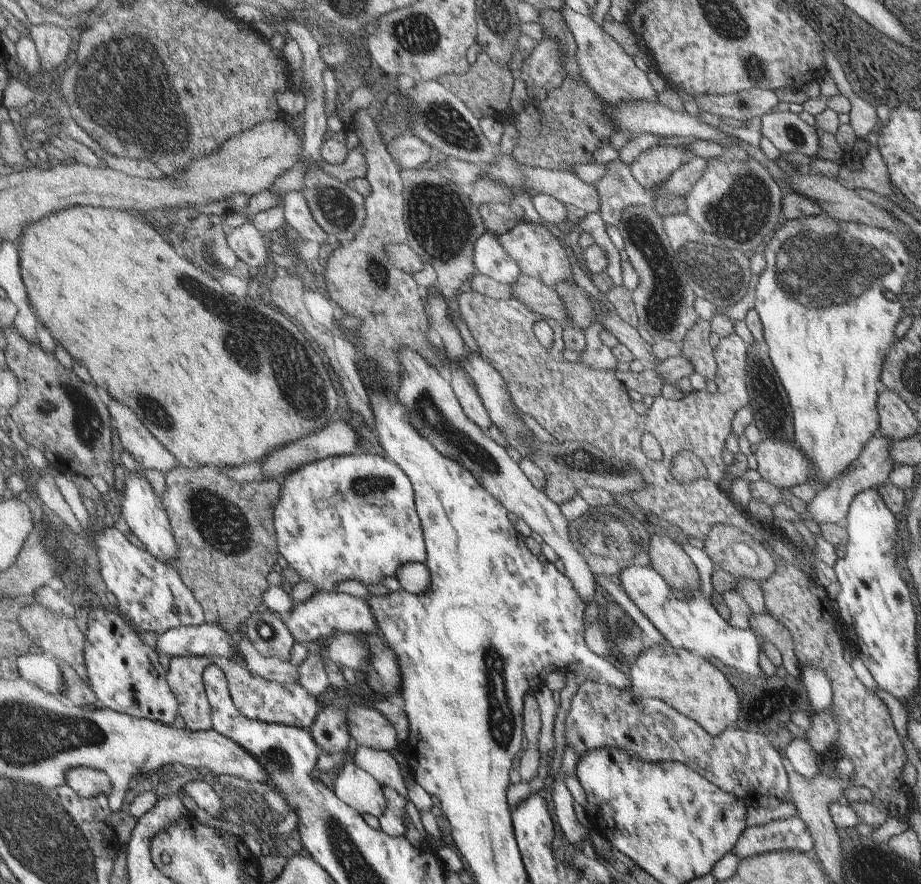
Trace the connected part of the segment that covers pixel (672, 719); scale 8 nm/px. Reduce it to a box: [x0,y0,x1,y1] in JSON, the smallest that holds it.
[564,680,790,808]

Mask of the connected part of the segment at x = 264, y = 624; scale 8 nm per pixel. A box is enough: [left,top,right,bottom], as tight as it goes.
[245,611,298,661]

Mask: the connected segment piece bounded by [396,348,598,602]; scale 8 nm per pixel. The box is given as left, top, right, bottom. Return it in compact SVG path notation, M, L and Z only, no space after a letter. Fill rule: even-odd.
M406 348L402 350L402 384L397 388L396 393L400 396L402 406L409 411L409 421L413 423L418 434L429 439L438 449L438 454L446 455L446 458L454 459L454 462L461 463L469 470L474 478L482 482L486 490L490 491L506 510L516 514L532 530L542 537L558 554L558 558L564 563L566 574L581 592L586 602L591 602L597 591L598 585L595 582L594 574L586 560L576 550L569 533L569 520L562 514L559 503L552 502L543 491L538 490L520 468L519 463L512 460L504 447L498 445L488 436L487 432L474 424L458 402L451 387L451 382L445 380L440 372L430 366L416 350Z

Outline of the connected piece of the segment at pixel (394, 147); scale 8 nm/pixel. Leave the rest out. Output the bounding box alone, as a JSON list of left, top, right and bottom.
[387,133,433,170]

